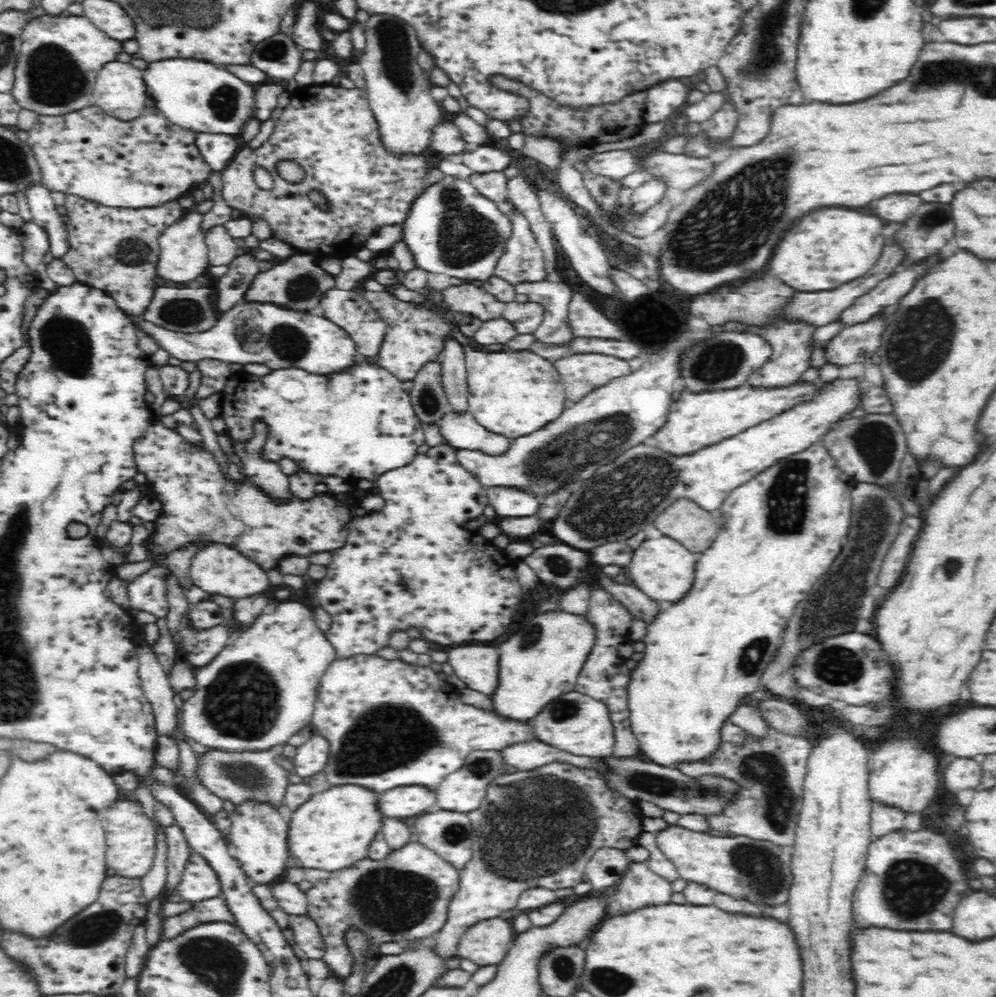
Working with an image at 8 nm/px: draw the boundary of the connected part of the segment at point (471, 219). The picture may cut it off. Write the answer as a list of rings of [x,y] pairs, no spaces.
[[[444,177],[436,185],[430,186],[417,198],[410,209],[409,217],[403,222],[402,240],[412,252],[416,268],[424,273],[446,274],[452,278],[462,278],[466,282],[488,280],[492,277],[496,260],[504,250],[504,242],[510,236],[510,219],[492,202],[479,195],[469,182],[459,182]]]

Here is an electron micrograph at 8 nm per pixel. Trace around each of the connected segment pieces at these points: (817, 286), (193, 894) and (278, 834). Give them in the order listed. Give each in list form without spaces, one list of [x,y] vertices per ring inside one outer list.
[[[844,208],[814,210],[814,214],[806,214],[806,218],[782,238],[782,246],[774,250],[774,258],[770,260],[770,270],[800,292],[834,290],[868,274],[868,270],[880,260],[886,246],[882,232],[884,222],[876,216]]]
[[[192,851],[183,866],[182,876],[175,883],[172,893],[188,902],[200,902],[209,898],[223,898],[221,879],[216,870],[200,853]]]
[[[244,798],[242,802],[236,804],[236,809],[231,815],[230,839],[232,846],[234,846],[232,855],[240,862],[242,870],[247,874],[251,884],[268,884],[286,869],[285,864],[289,857],[286,846],[289,826],[288,822],[282,818],[278,807],[269,799]]]

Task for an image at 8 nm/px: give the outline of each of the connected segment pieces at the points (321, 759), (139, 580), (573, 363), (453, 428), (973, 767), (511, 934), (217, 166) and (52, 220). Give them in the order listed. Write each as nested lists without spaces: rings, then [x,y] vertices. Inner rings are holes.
[[[314,732],[311,738],[297,748],[294,769],[301,777],[308,777],[323,771],[331,753],[329,740]]]
[[[154,567],[140,576],[135,577],[127,586],[130,605],[128,610],[148,612],[156,618],[168,616],[167,589],[162,576],[168,570],[164,567]]]
[[[602,353],[568,356],[554,363],[564,376],[566,399],[575,403],[598,387],[633,372],[627,360]]]
[[[451,411],[437,422],[445,443],[456,450],[481,450],[488,454],[500,454],[508,450],[511,440],[500,434],[492,434],[476,424],[470,412]]]
[[[954,758],[944,770],[944,782],[949,792],[959,792],[980,784],[980,764],[972,758]]]
[[[500,917],[469,928],[458,945],[458,958],[468,958],[480,966],[499,965],[513,948],[517,933]]]
[[[200,133],[197,134],[196,142],[205,161],[213,170],[220,172],[228,166],[235,154],[243,147],[239,138],[223,134]]]
[[[32,182],[26,189],[25,195],[34,222],[43,226],[50,233],[51,253],[61,258],[66,252],[66,231],[61,214],[56,210],[56,204],[50,197],[50,192],[41,182]]]

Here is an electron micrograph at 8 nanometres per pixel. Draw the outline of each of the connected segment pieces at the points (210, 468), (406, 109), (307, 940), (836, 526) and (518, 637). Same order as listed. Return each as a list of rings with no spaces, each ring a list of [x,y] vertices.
[[[158,420],[150,425],[150,430],[142,434],[134,446],[137,469],[144,473],[148,482],[157,486],[157,495],[161,498],[163,513],[155,524],[156,534],[153,542],[156,546],[147,547],[151,550],[152,557],[171,552],[176,548],[194,542],[197,539],[206,539],[205,542],[234,542],[234,546],[242,546],[250,558],[256,562],[262,562],[262,566],[270,568],[276,566],[276,562],[288,554],[314,554],[314,552],[326,552],[342,548],[348,536],[348,524],[350,524],[350,512],[348,508],[332,500],[332,495],[320,488],[322,498],[314,498],[310,504],[294,498],[291,503],[274,505],[264,493],[260,493],[248,480],[237,486],[226,481],[222,473],[218,471],[218,465],[214,463],[212,455],[202,446],[188,444],[176,430],[169,429]]]
[[[372,16],[366,22],[368,46],[364,48],[359,64],[368,82],[365,88],[370,98],[370,109],[378,122],[379,138],[382,138],[384,148],[400,160],[409,160],[400,154],[425,157],[422,154],[430,148],[434,127],[444,122],[443,108],[431,95],[433,84],[417,62],[418,50],[422,47],[416,34],[417,30],[398,16]]]
[[[288,914],[288,922],[296,951],[305,960],[322,959],[325,944],[317,922],[307,914]]]
[[[819,444],[812,445],[808,450],[795,454],[792,457],[778,461],[773,467],[758,473],[758,476],[751,478],[747,483],[738,486],[726,497],[720,507],[722,513],[722,532],[714,540],[714,544],[700,554],[700,560],[696,563],[693,586],[686,592],[682,599],[666,604],[668,608],[662,608],[656,612],[654,620],[647,623],[646,636],[642,639],[646,642],[644,658],[637,662],[636,668],[632,670],[626,692],[627,720],[630,725],[630,732],[638,741],[638,750],[644,754],[650,762],[663,768],[682,768],[686,765],[701,764],[702,761],[710,760],[714,754],[721,752],[724,742],[725,726],[730,724],[732,715],[742,705],[749,704],[750,696],[756,690],[764,689],[762,675],[766,669],[772,666],[775,656],[782,641],[782,628],[787,626],[788,618],[792,616],[798,602],[806,598],[806,594],[818,584],[818,580],[830,572],[834,560],[842,552],[842,546],[848,538],[850,520],[852,520],[852,500],[850,500],[849,478],[842,478],[838,474],[838,468],[834,466],[834,460],[828,455],[826,449]]]
[[[554,611],[535,615],[524,624],[514,636],[510,636],[504,644],[500,644],[498,680],[494,690],[489,695],[492,698],[494,716],[499,720],[510,721],[511,724],[530,725],[546,705],[555,701],[564,693],[575,690],[577,678],[583,663],[590,655],[594,644],[594,633],[585,617]]]

